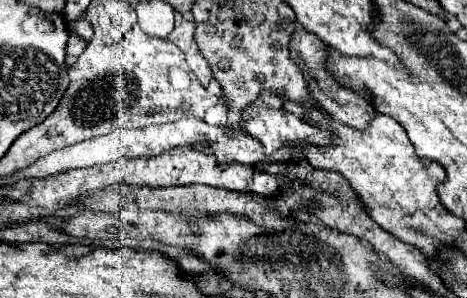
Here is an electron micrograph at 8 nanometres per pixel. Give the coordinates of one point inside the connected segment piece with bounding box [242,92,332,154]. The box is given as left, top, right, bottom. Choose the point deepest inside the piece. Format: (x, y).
(267, 121)

